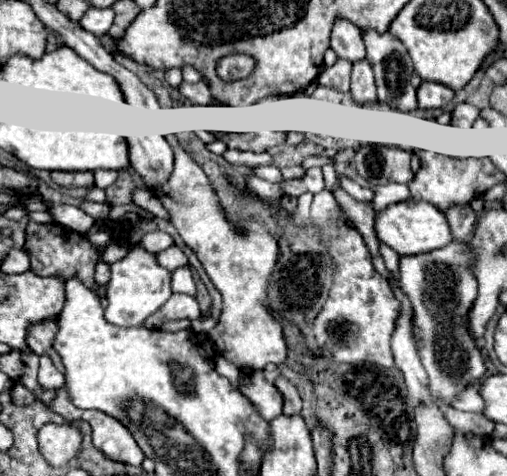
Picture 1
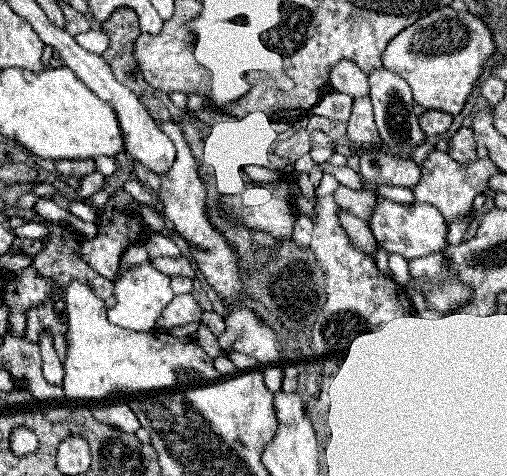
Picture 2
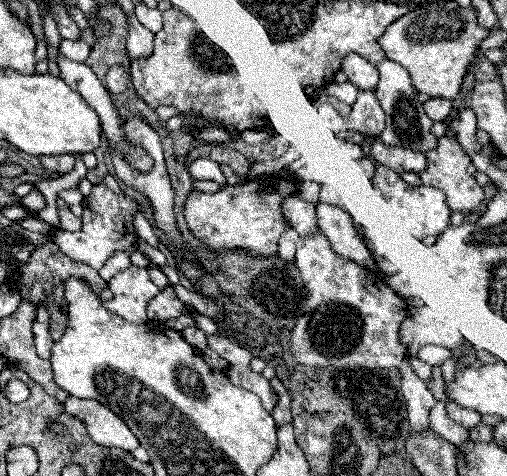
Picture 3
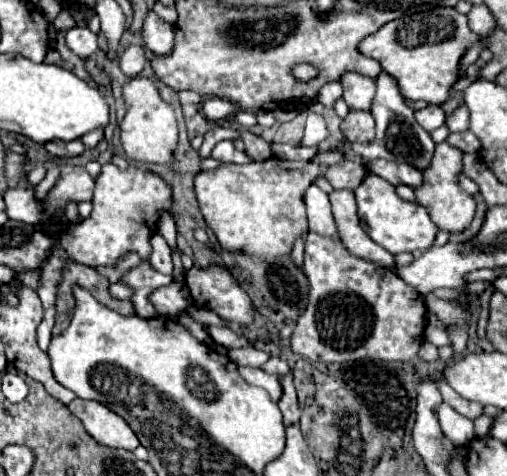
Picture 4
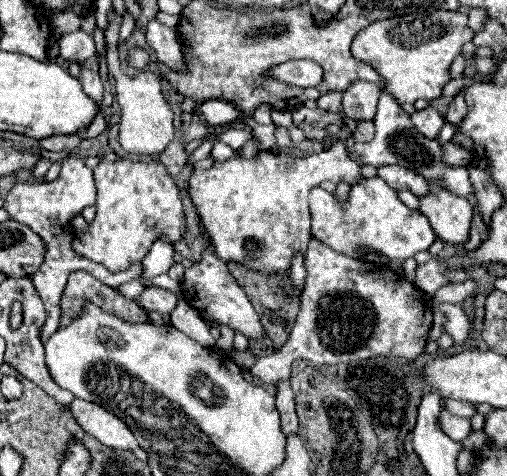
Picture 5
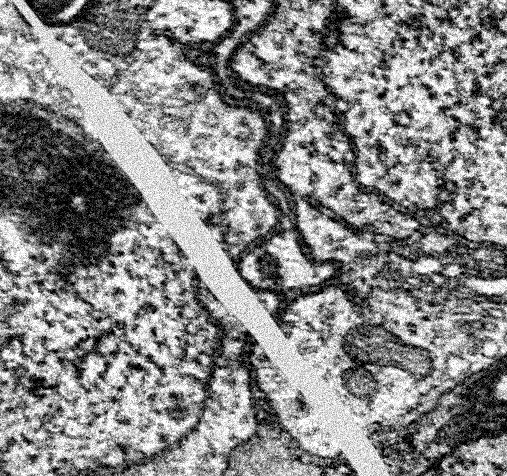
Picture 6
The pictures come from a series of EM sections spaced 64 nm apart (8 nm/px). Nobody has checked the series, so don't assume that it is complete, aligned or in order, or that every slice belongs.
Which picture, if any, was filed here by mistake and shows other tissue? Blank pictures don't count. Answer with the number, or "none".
6

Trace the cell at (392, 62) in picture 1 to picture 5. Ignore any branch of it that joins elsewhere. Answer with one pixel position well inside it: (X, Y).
(397, 143)

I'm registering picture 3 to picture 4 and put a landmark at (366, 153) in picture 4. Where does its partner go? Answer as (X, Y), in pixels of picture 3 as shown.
(375, 144)

